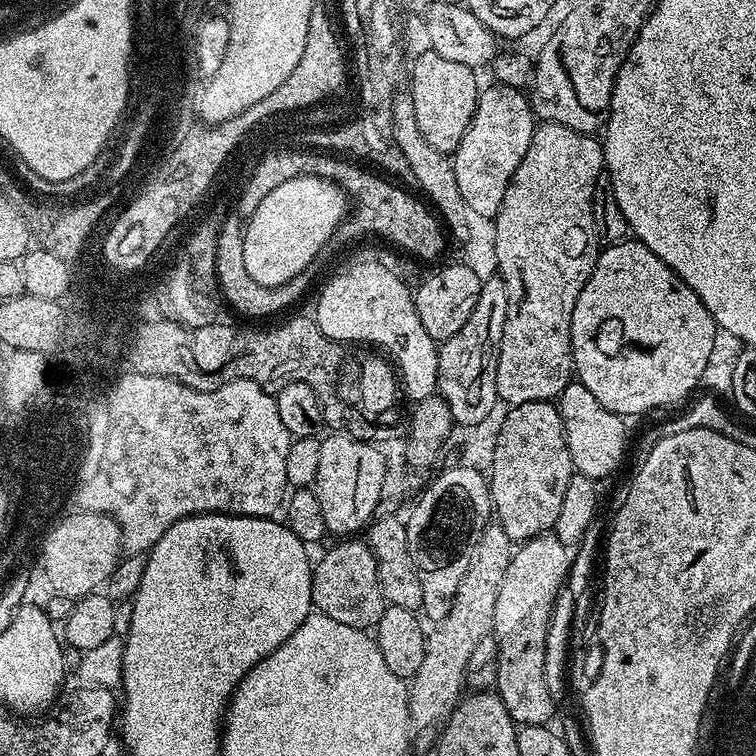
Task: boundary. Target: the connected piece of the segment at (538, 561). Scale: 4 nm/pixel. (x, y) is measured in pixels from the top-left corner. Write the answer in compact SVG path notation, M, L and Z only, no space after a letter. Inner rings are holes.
M555 534L535 536L533 540L523 541L513 551L510 566L506 566L506 578L502 578L502 586L498 590L498 602L494 606L494 622L491 635L498 642L498 678L494 691L502 698L510 718L517 725L549 723L554 701L546 686L546 675L543 673L543 662L546 658L546 638L548 623L551 622L552 608L556 596L565 587L572 568L573 553L562 542L558 542Z

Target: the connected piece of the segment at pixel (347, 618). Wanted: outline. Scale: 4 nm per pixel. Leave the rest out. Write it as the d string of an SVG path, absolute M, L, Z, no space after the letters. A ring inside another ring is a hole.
M360 538L341 539L320 561L318 559L315 561L312 569L312 603L315 611L334 618L334 622L346 622L346 626L372 630L382 618L386 605L382 590L378 586L378 570L374 554L363 539L356 539Z

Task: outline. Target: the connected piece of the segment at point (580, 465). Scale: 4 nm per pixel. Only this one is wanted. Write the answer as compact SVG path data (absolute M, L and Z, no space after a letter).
M579 382L570 383L563 388L558 397L558 407L564 423L573 469L579 475L588 476L597 482L603 482L611 472L618 471L620 463L624 460L624 451L628 448L628 432L624 429L625 417L619 416L617 412L606 410L606 406L602 406L602 402L598 402L598 398L594 398L594 394L590 394L590 390L586 390L586 386L582 386Z

